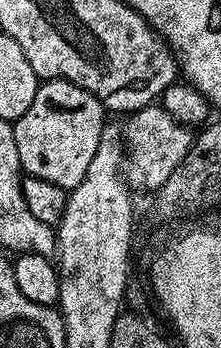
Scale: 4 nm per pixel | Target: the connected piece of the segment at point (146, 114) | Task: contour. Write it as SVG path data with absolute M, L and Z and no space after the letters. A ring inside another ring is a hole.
M152 104L135 111L126 119L123 126L123 144L125 147L125 161L123 177L132 191L151 190L158 192L173 176L173 172L187 155L190 154L193 145L193 134L188 127L179 122L169 112L165 112L162 105Z

